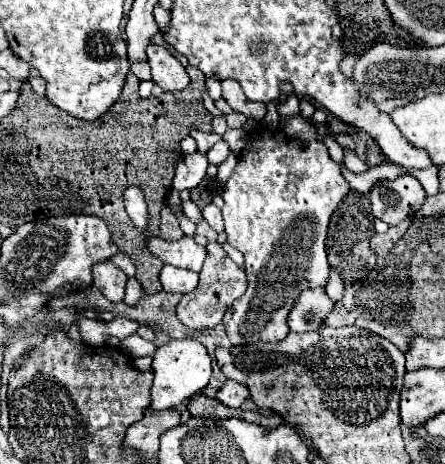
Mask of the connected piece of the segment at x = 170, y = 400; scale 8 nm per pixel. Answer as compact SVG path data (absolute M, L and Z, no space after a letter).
M173 339L167 345L157 349L153 357L153 373L155 373L155 379L151 387L149 409L155 409L155 411L173 409L179 403L191 399L209 383L211 357L207 355L207 349L193 339Z

